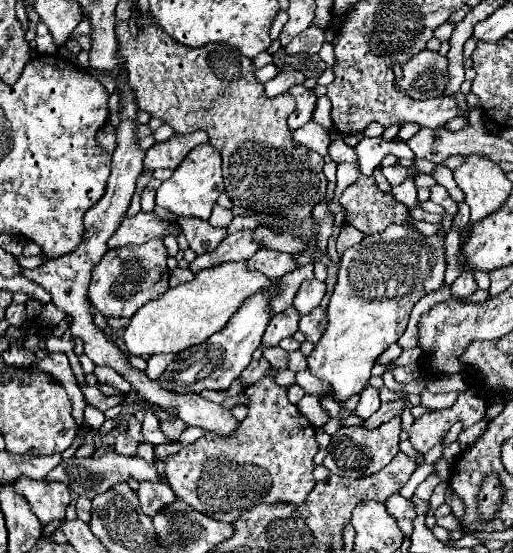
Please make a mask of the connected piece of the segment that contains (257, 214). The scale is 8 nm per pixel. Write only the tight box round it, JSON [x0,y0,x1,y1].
[116,16,328,224]

